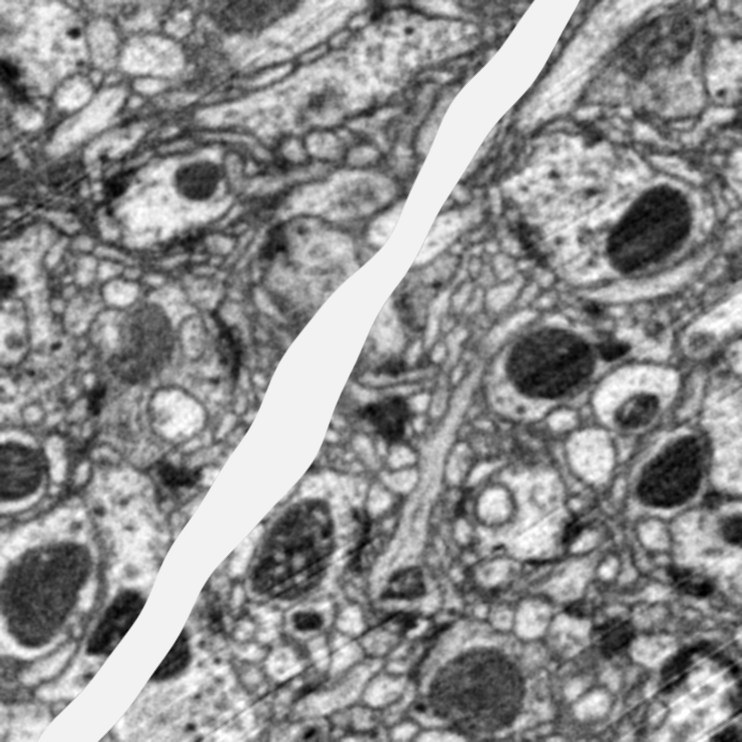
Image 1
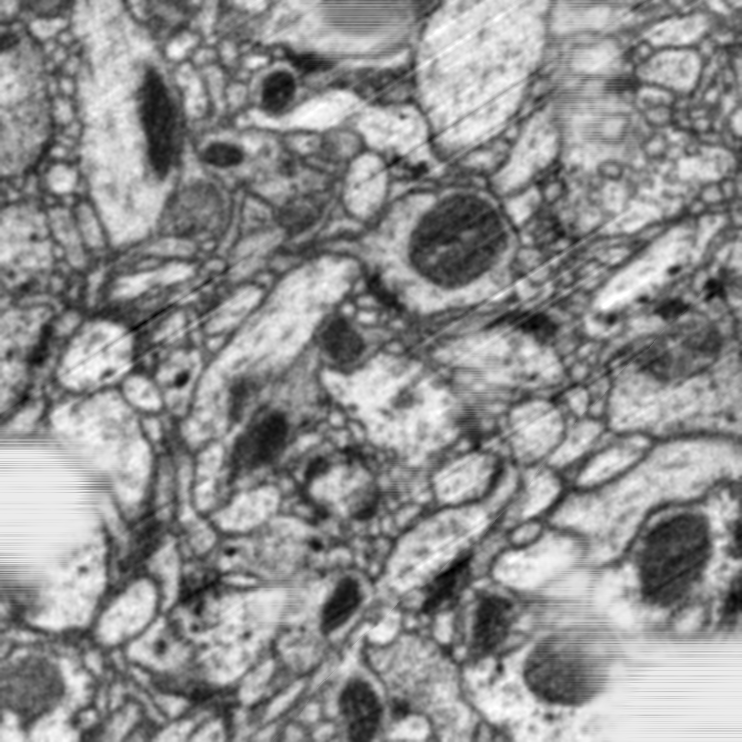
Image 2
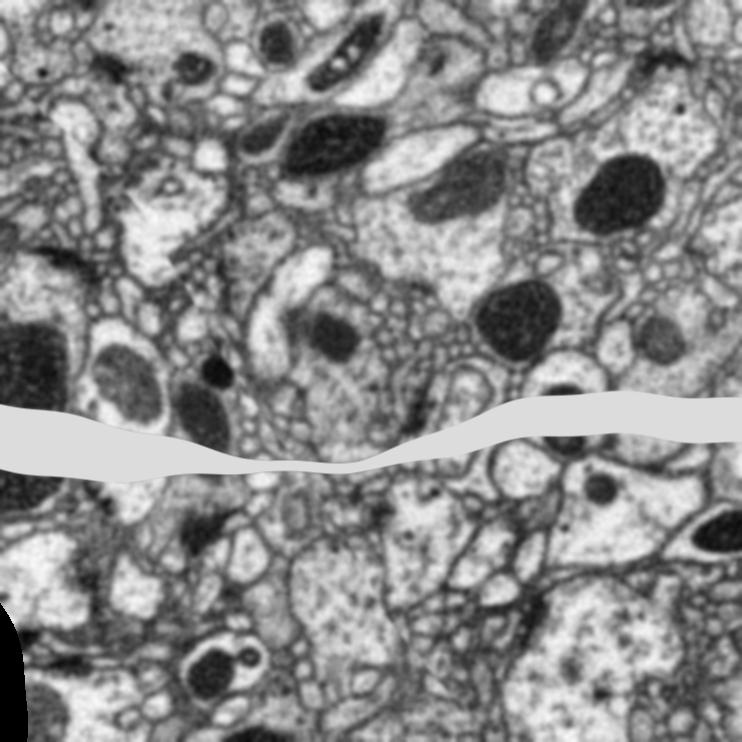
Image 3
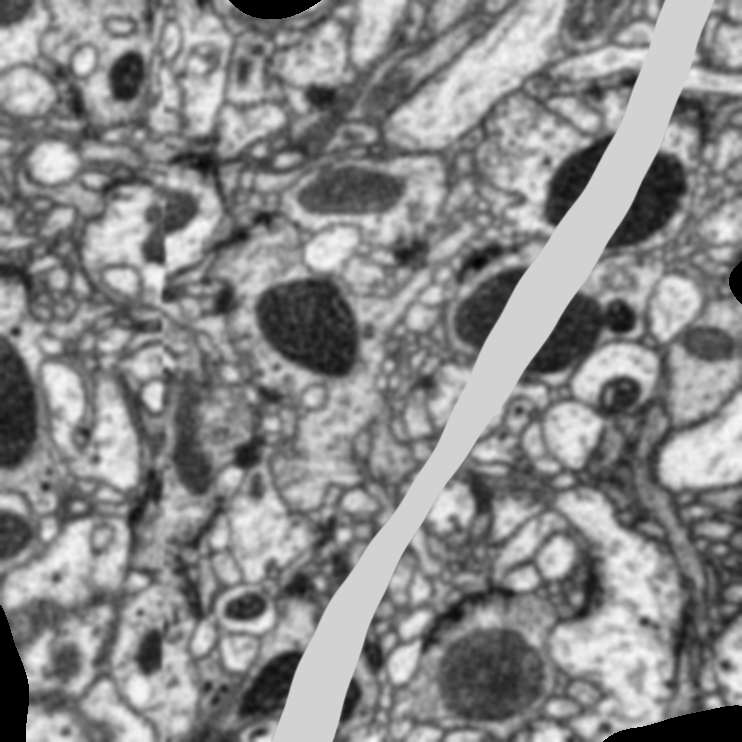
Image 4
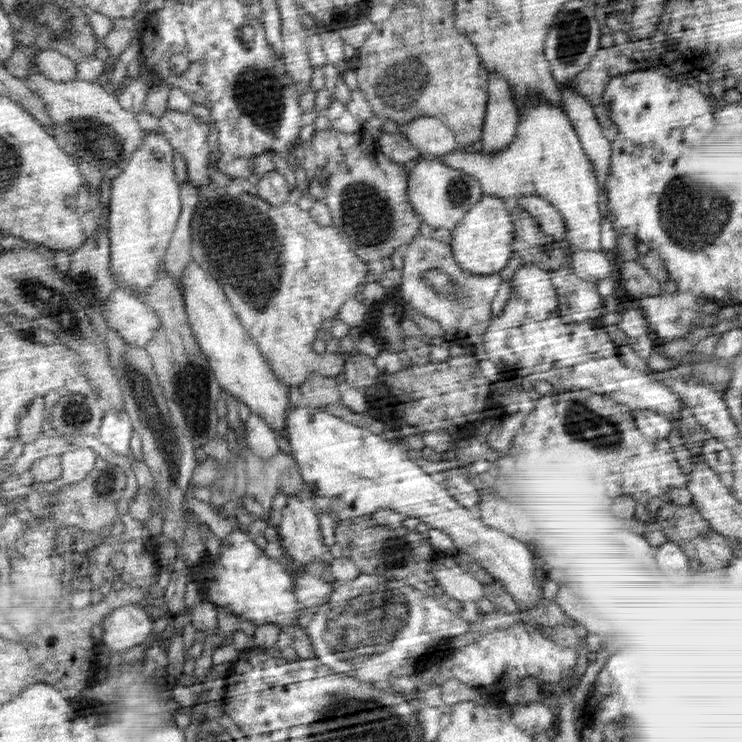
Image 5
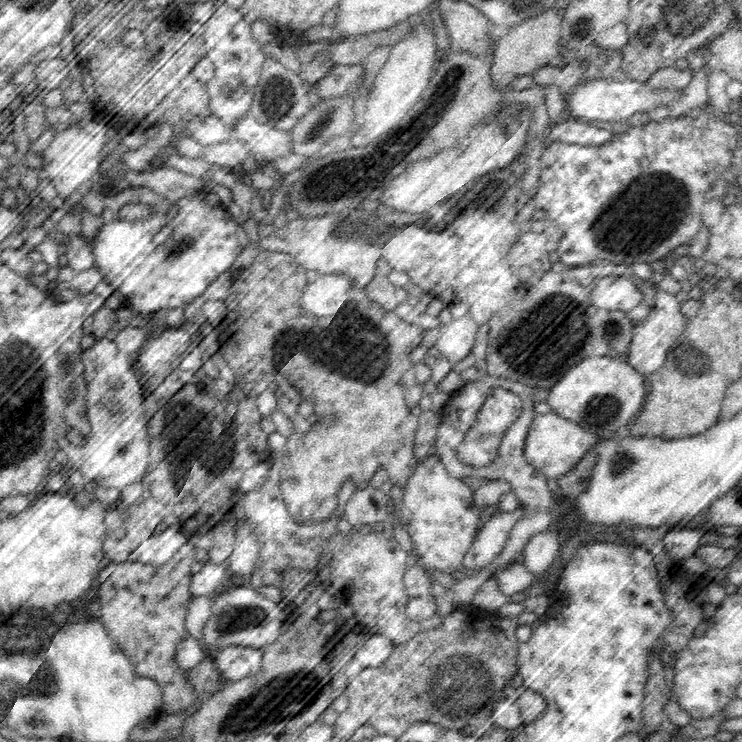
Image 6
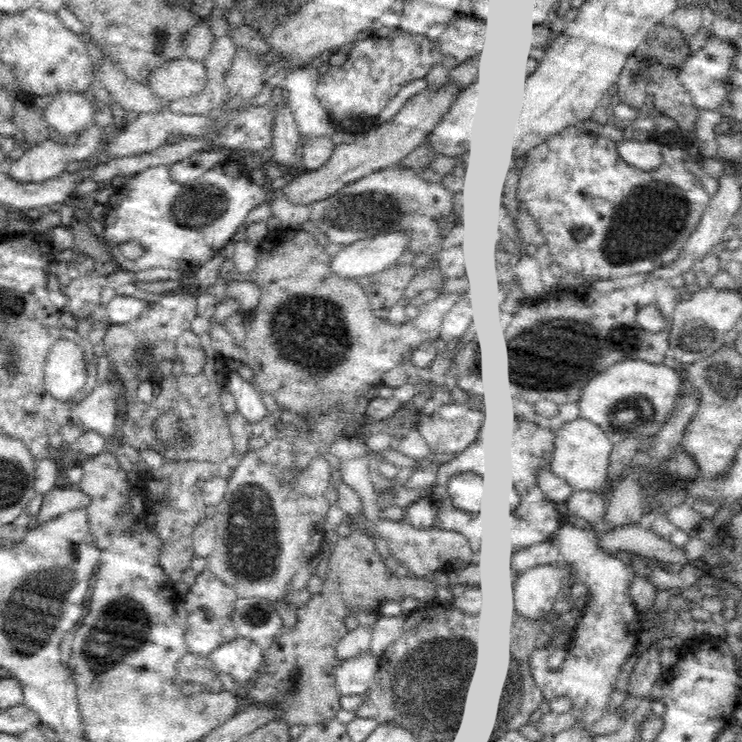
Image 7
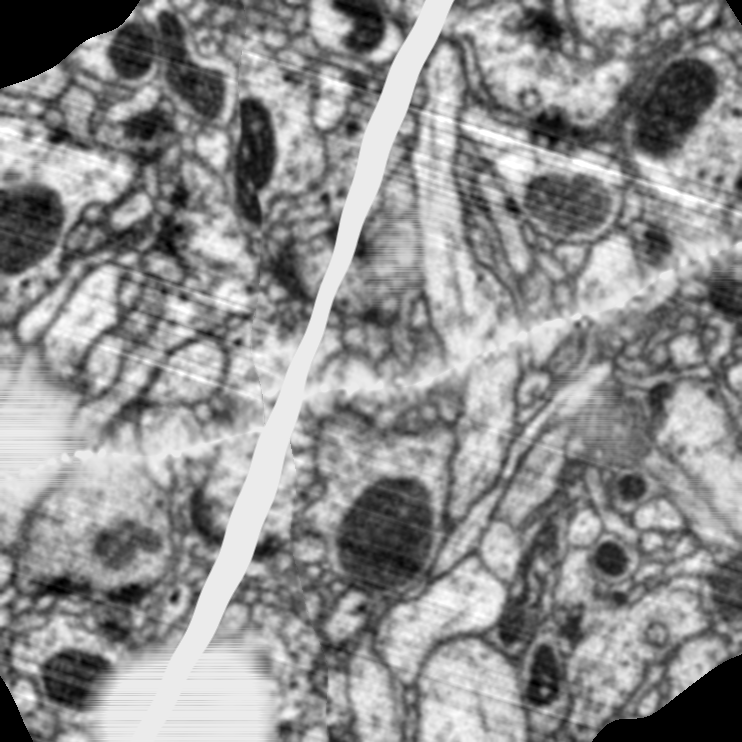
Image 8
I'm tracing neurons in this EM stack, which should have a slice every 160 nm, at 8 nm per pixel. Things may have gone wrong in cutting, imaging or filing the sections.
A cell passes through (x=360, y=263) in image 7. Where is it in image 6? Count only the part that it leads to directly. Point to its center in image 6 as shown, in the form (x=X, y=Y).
(x=329, y=295)

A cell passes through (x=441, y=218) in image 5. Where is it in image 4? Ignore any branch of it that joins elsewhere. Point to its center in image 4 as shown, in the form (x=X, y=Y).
(x=619, y=378)

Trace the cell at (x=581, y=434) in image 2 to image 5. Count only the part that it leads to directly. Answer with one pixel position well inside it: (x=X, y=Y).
(x=428, y=135)

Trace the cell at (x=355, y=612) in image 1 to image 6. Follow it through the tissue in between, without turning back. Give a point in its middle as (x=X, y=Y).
(x=285, y=545)

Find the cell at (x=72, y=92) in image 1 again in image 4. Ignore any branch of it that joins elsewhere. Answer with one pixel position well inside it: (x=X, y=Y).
(x=52, y=163)

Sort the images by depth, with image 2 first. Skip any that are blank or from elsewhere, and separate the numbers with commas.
2, 8, 5, 3, 6, 4, 7, 1

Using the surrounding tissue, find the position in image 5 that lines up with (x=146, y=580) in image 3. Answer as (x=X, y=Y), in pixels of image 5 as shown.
(x=515, y=628)

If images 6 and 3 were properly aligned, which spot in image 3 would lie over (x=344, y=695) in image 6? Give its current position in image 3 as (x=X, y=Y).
(x=340, y=729)

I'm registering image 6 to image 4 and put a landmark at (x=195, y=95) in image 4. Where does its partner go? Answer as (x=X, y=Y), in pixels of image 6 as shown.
(x=222, y=119)

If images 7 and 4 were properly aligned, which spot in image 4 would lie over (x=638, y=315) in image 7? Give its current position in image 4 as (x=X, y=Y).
(x=632, y=288)

